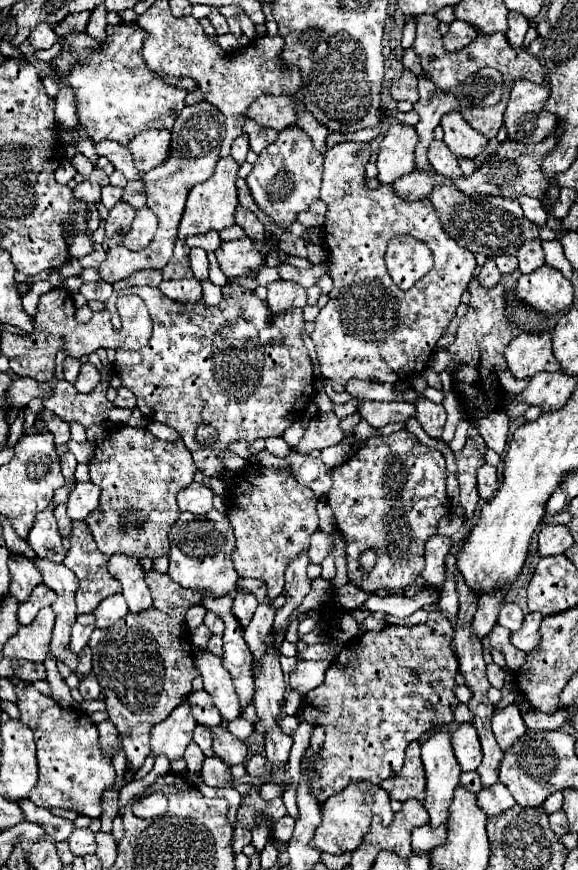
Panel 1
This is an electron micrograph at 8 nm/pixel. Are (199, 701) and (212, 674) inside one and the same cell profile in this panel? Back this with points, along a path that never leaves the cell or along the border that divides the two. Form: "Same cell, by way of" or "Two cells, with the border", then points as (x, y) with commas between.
Two cells, with the border (204, 689), (213, 697), (215, 706), (220, 710), (224, 723)

